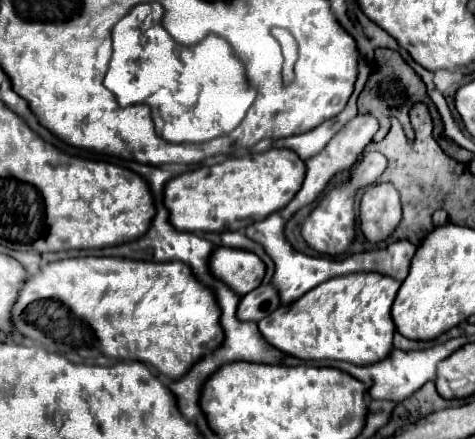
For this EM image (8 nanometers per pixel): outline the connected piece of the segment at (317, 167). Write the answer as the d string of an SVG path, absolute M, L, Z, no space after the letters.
M359 114L349 120L337 136L311 160L307 160L305 176L335 176L341 170L353 168L355 160L361 156L365 146L373 140L379 124L369 114Z

